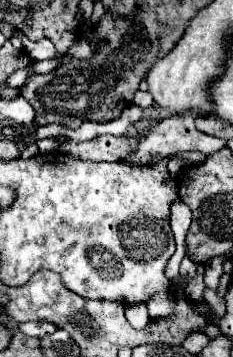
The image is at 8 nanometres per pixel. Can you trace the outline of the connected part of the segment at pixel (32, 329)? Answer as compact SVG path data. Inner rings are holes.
M22 322L18 328L22 334L34 336L34 338L40 338L44 334L52 334L56 330L56 326L48 324L48 322Z

